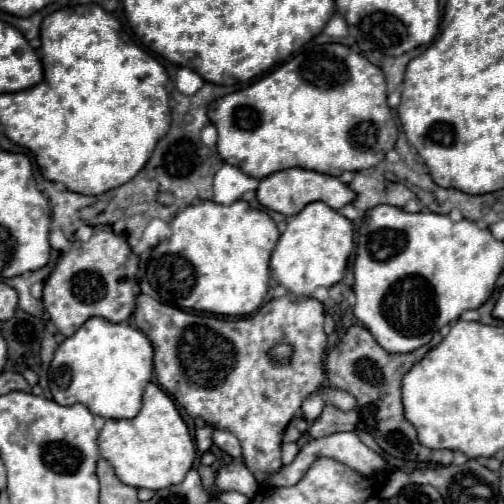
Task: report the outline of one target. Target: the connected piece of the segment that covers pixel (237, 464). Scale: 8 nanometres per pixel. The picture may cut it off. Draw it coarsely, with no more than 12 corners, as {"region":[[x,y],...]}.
{"region":[[241,461],[217,473],[217,491],[239,491],[253,499],[257,477]]}

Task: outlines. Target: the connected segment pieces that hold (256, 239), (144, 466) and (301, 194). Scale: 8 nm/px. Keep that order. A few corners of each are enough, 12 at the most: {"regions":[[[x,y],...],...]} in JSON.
{"regions":[[[247,201],[181,209],[149,257],[163,303],[249,315],[279,231]],[[155,383],[135,419],[107,419],[99,451],[121,483],[181,483],[197,457]],[[307,169],[259,181],[263,207],[297,215],[323,201],[341,209],[355,193],[337,177]]]}

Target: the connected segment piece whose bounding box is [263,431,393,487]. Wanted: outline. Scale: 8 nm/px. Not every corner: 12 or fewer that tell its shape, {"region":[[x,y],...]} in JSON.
{"region":[[333,433],[303,445],[293,463],[263,479],[293,487],[319,457],[365,477],[393,471],[357,433]]}

